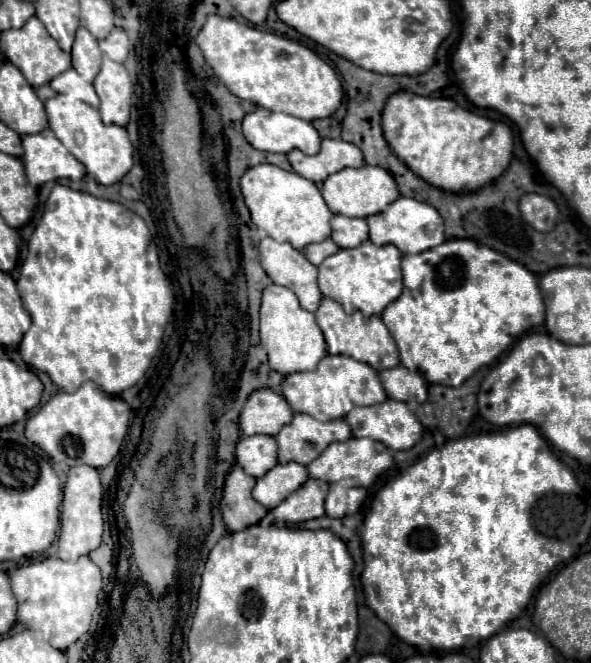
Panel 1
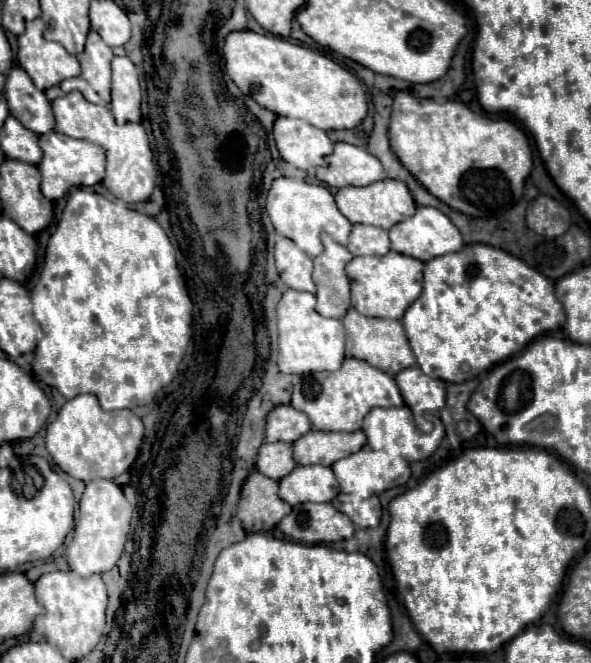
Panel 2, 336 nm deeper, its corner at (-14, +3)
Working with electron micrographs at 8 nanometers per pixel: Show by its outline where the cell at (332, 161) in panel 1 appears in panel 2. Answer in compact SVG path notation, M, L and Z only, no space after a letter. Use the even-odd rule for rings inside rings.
M338 142L328 158L328 166L316 170L316 178L328 186L344 188L368 186L384 180L386 174L382 172L382 164L378 164L370 152L346 142Z

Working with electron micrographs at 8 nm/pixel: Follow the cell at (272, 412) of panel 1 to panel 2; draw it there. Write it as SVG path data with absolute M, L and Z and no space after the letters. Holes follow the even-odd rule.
M278 406L266 418L266 442L296 442L312 430L308 416L292 406Z

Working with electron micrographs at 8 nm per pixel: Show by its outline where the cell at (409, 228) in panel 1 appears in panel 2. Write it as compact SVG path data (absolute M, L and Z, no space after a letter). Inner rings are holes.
M418 208L414 216L390 228L390 240L392 240L394 252L422 260L422 262L428 262L436 256L444 256L450 252L458 252L458 248L464 246L464 240L458 228L448 220L448 216L438 212L438 208Z

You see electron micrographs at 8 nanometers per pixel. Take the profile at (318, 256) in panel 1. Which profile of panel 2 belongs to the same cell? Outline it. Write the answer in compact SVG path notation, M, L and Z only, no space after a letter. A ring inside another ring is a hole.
M328 234L322 236L324 242L324 252L320 256L314 258L314 282L316 282L316 312L326 316L326 318L336 318L342 320L350 308L350 288L348 288L348 276L344 272L346 264L354 258L348 248L344 248L342 244L334 242Z

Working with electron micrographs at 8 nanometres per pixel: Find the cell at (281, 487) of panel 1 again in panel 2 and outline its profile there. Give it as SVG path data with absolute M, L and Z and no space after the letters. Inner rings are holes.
M296 466L290 476L280 480L280 496L290 506L304 502L332 502L340 488L332 468Z

